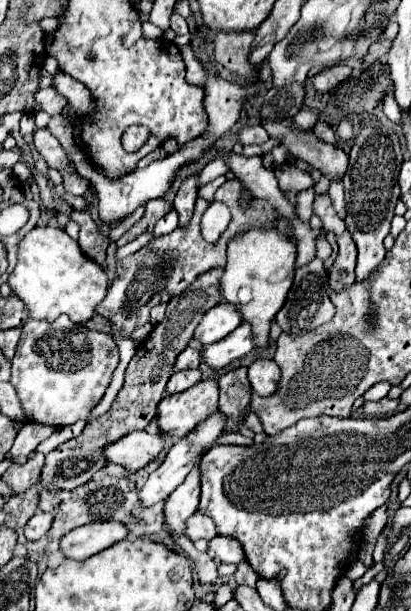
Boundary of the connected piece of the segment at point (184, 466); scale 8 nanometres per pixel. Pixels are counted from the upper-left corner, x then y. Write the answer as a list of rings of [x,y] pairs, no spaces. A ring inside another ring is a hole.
[[[215,411],[215,413],[211,413],[209,417],[205,417],[205,421],[201,421],[199,425],[195,425],[195,429],[191,429],[185,437],[181,437],[171,449],[169,449],[169,453],[167,453],[167,457],[165,457],[165,461],[149,475],[149,479],[147,479],[147,483],[145,483],[145,487],[141,489],[141,493],[139,493],[139,499],[141,499],[141,503],[145,505],[145,507],[149,507],[149,505],[155,505],[157,501],[165,501],[183,481],[185,481],[185,477],[189,475],[189,471],[195,467],[195,463],[197,463],[197,459],[203,455],[203,453],[207,453],[213,445],[215,445],[215,441],[217,441],[217,437],[223,433],[223,427],[225,427],[225,415],[221,415],[219,411]]]

